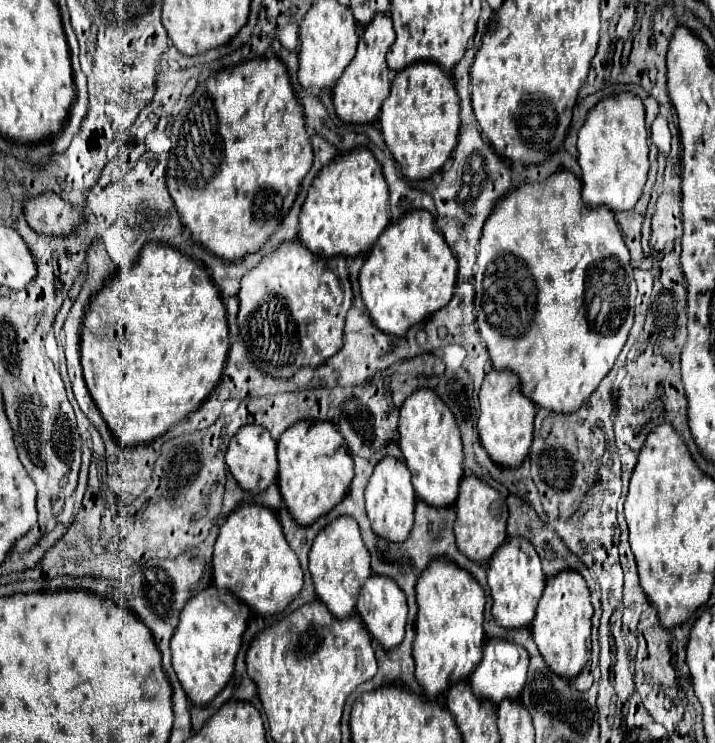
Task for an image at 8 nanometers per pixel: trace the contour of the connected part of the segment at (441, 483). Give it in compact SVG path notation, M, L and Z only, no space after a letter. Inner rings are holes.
M416 390L400 410L400 450L412 472L412 484L420 500L434 508L446 508L458 498L460 480L464 474L464 450L454 414L442 398L430 390Z

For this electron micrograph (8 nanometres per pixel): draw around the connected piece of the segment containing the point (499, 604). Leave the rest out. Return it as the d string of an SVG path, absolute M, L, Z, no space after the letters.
M508 538L498 552L494 552L488 566L488 586L492 592L492 616L496 624L506 630L514 628L530 628L538 600L546 586L546 576L542 572L542 564L538 552L526 538Z

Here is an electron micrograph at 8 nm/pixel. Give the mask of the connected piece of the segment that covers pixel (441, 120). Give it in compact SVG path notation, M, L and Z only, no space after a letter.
M416 62L398 72L390 96L380 112L380 126L388 150L408 180L426 180L452 156L458 142L460 98L452 78L432 62Z

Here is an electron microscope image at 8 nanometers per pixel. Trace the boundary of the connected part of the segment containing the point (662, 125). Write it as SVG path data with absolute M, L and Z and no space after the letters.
M656 116L654 124L652 124L652 142L658 146L660 152L670 152L670 128L668 128L668 120L664 116Z

